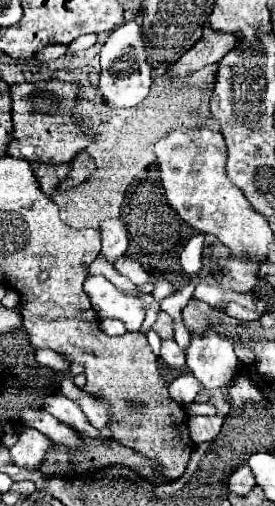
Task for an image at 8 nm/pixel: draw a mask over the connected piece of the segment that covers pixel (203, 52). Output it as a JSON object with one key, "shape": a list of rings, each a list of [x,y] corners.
{"shape":[[[205,26],[201,40],[191,50],[187,50],[175,64],[167,66],[167,70],[173,72],[173,76],[189,76],[189,72],[197,72],[207,64],[219,62],[225,52],[235,48],[235,44],[237,40],[233,34],[217,32]]]}

